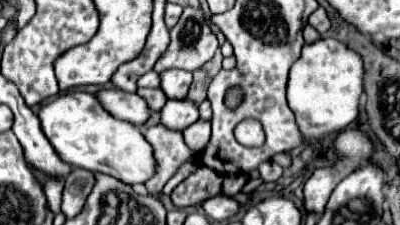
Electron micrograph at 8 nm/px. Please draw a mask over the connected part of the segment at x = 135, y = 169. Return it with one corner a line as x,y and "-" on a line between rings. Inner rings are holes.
71,91
59,95
57,99
41,107
39,119
43,133
57,151
57,155
73,167
105,173
129,185
145,183
155,175
157,161
153,155
153,147
143,137
141,129
127,121
115,119
93,93

